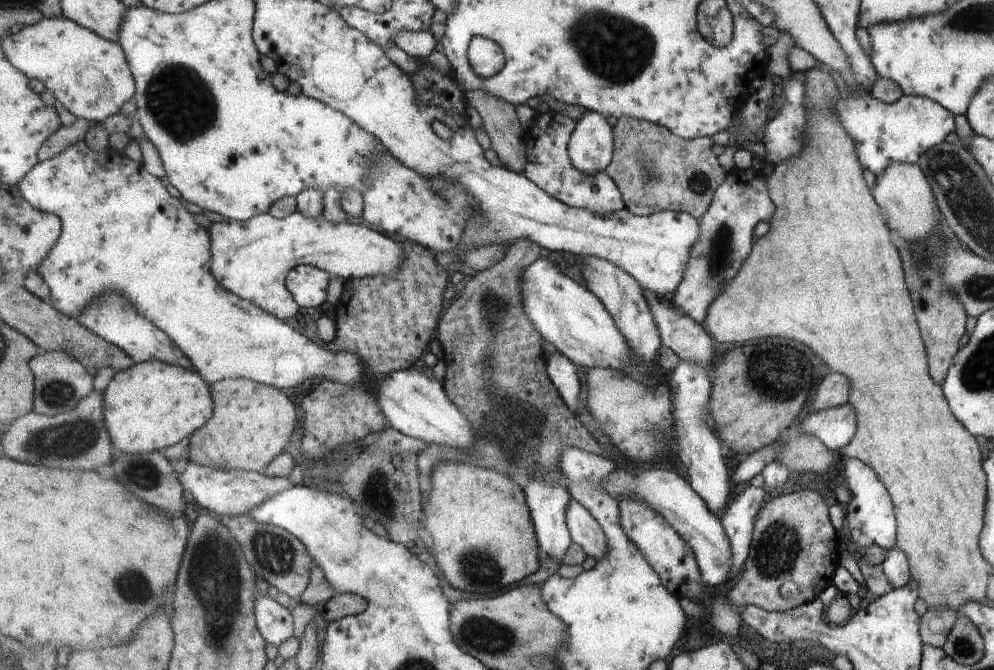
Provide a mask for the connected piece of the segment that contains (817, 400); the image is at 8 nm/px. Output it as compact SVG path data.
M832 372L818 384L820 386L811 402L810 413L831 409L838 405L844 406L849 402L848 378L844 378L842 374Z

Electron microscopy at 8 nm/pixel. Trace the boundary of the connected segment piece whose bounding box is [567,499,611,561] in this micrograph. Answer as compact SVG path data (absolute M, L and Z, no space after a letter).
M578 499L571 502L567 512L568 524L574 538L574 543L581 544L589 556L596 561L602 561L611 552L611 543L604 527L592 514L592 511Z

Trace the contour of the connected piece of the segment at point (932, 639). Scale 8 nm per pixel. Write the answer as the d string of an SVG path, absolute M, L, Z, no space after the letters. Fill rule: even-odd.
M938 609L926 611L921 617L919 628L920 638L924 645L932 645L941 649L948 638L956 620L956 614L952 609Z

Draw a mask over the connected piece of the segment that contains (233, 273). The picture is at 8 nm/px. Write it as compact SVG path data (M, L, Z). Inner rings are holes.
M298 211L283 219L276 218L272 213L258 215L247 221L228 219L229 222L214 223L210 229L213 238L213 271L218 281L240 298L257 304L287 322L292 322L292 318L296 318L302 310L287 285L289 274L298 266L312 265L351 281L366 277L396 277L407 261L404 245L388 233L382 234L381 231L359 224L333 223L326 215L315 219Z

